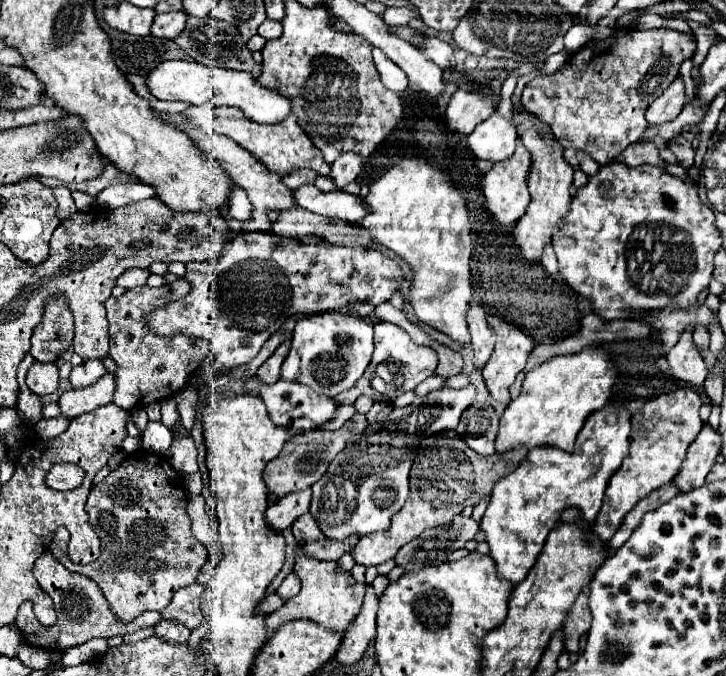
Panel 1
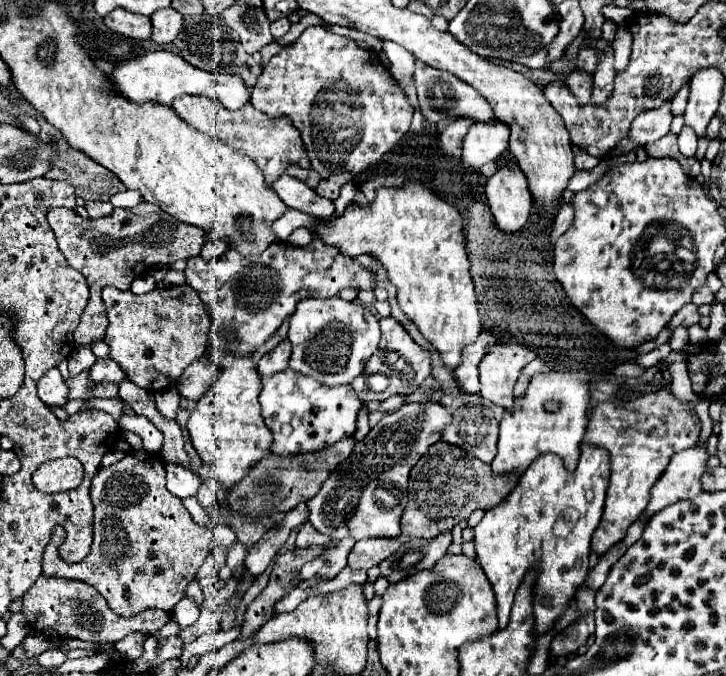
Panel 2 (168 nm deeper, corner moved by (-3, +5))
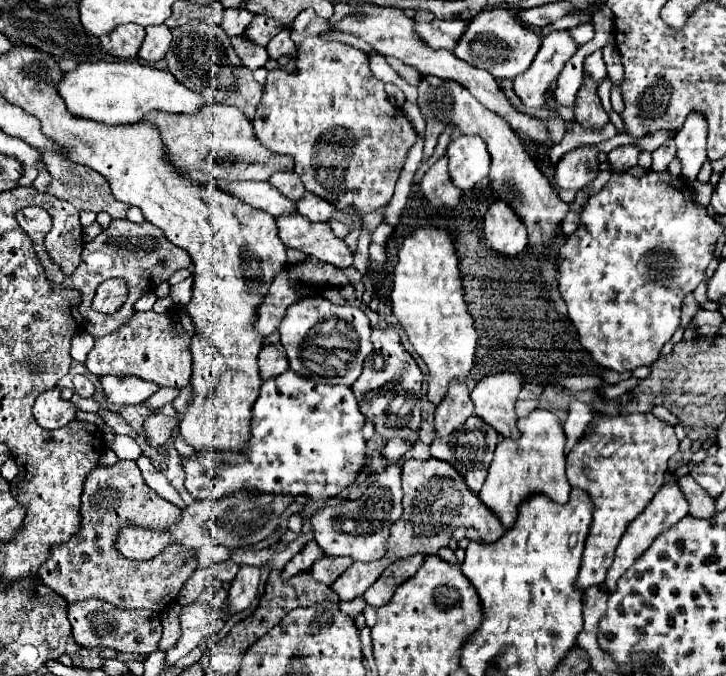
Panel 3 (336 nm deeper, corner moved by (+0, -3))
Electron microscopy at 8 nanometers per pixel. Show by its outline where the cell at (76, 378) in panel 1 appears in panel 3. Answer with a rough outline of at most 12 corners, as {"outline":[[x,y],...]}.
{"outline":[[103,376],[109,402],[141,404],[159,390],[141,378]]}

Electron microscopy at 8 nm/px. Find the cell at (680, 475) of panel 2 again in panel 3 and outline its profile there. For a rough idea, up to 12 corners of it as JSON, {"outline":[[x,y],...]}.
{"outline":[[677,482],[661,486],[617,546],[603,588],[617,580],[689,504]]}

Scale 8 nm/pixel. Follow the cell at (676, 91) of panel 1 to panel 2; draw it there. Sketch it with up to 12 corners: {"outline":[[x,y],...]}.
{"outline":[[668,100],[644,110],[630,128],[638,146],[648,146],[670,132],[674,118]]}

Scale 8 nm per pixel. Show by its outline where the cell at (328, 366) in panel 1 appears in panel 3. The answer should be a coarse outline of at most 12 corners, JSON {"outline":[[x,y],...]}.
{"outline":[[321,296],[291,304],[291,370],[353,386],[373,352],[369,318]]}

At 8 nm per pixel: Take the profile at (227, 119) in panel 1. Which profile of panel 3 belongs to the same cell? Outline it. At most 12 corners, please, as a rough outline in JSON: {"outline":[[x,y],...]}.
{"outline":[[235,106],[149,112],[171,166],[197,182],[269,180],[293,160]]}

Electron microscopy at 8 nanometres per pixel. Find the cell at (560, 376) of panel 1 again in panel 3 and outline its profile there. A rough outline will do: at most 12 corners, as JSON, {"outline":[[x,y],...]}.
{"outline":[[553,412],[517,420],[479,500],[509,530],[521,502],[567,504],[565,432]]}

